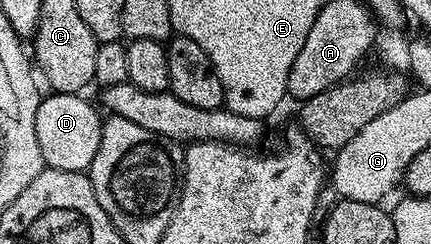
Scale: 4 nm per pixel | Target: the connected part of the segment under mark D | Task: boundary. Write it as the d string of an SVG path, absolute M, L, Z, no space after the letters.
M52 92L50 96L44 96L37 107L37 147L41 147L44 166L74 173L90 170L93 155L101 147L104 118L99 117L100 110L77 93Z

